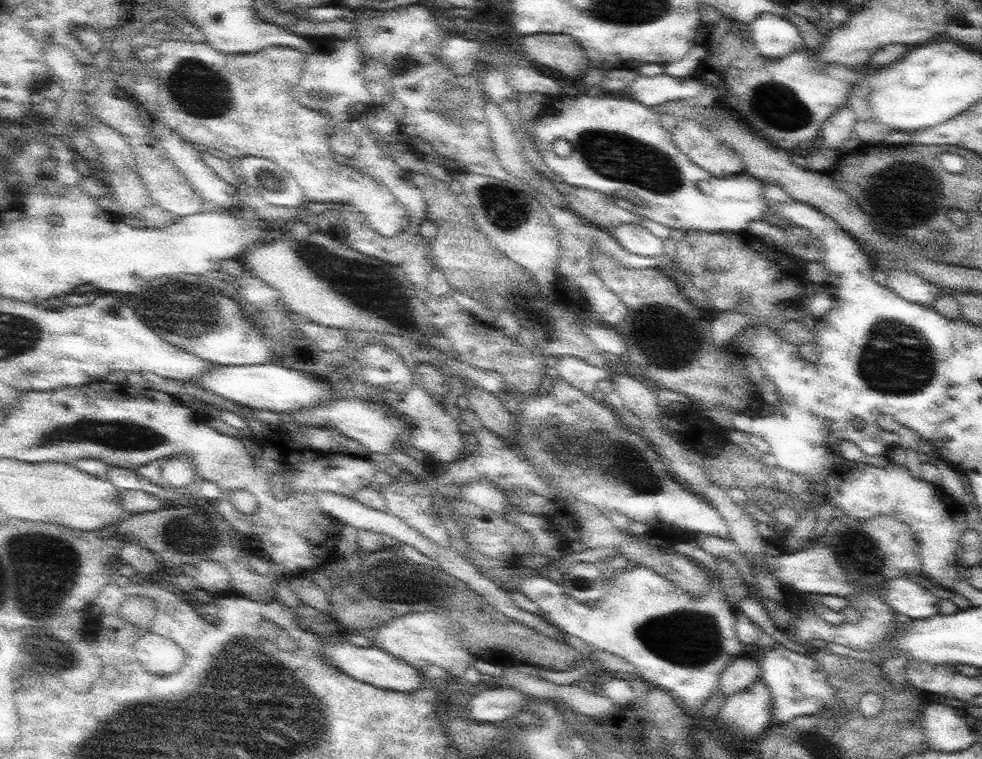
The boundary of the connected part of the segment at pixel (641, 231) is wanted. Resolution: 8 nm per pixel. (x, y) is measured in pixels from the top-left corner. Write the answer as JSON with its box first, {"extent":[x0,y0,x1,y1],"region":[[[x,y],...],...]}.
{"extent":[612,224,665,257],"region":[[[620,224],[612,228],[619,243],[634,254],[657,257],[665,253],[664,242],[640,224]]]}

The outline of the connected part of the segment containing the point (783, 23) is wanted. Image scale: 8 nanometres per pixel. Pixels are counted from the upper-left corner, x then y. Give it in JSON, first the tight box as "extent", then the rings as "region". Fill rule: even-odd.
{"extent":[749,12,807,60],"region":[[[762,12],[750,23],[749,30],[758,52],[768,60],[784,58],[799,50],[807,49],[798,26],[774,12]]]}

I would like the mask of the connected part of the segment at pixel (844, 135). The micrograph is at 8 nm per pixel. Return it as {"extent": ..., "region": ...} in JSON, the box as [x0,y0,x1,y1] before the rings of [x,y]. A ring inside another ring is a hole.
{"extent":[820,104,858,150],"region":[[[845,104],[834,116],[822,125],[820,132],[821,145],[836,150],[853,136],[854,124],[858,122],[856,113],[849,104]]]}

